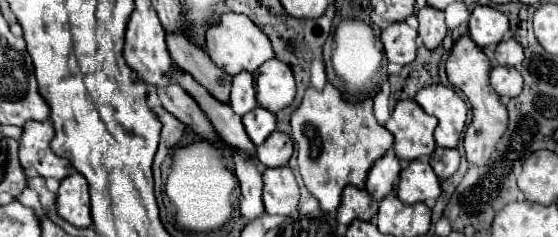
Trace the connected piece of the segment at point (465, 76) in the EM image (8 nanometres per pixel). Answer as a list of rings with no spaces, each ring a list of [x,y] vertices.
[[[463,36],[459,42],[455,42],[453,46],[453,54],[447,60],[447,76],[449,82],[457,88],[461,88],[461,92],[467,96],[471,108],[473,108],[473,120],[465,130],[463,136],[463,146],[465,146],[465,156],[469,160],[469,164],[473,166],[485,166],[485,162],[489,162],[489,158],[493,156],[497,142],[501,140],[501,136],[507,132],[507,124],[509,124],[509,116],[507,116],[507,108],[503,106],[501,98],[495,94],[495,90],[489,84],[489,60],[483,54],[483,50],[477,50],[477,46],[473,46],[473,42],[469,42],[469,36]]]

